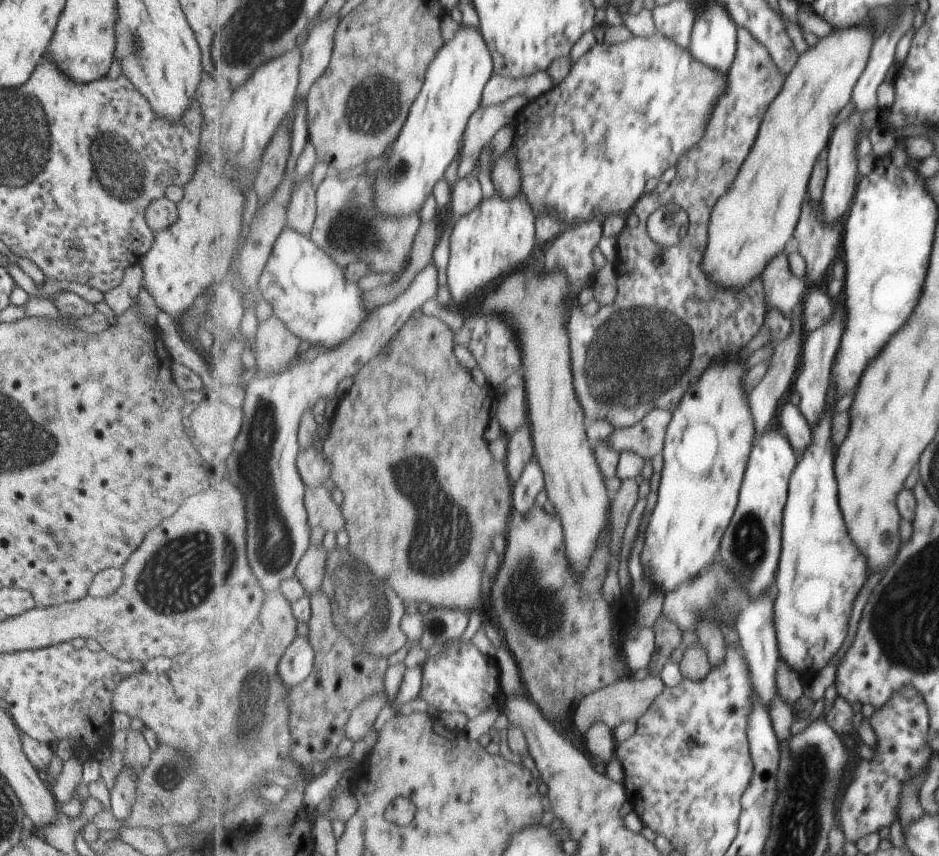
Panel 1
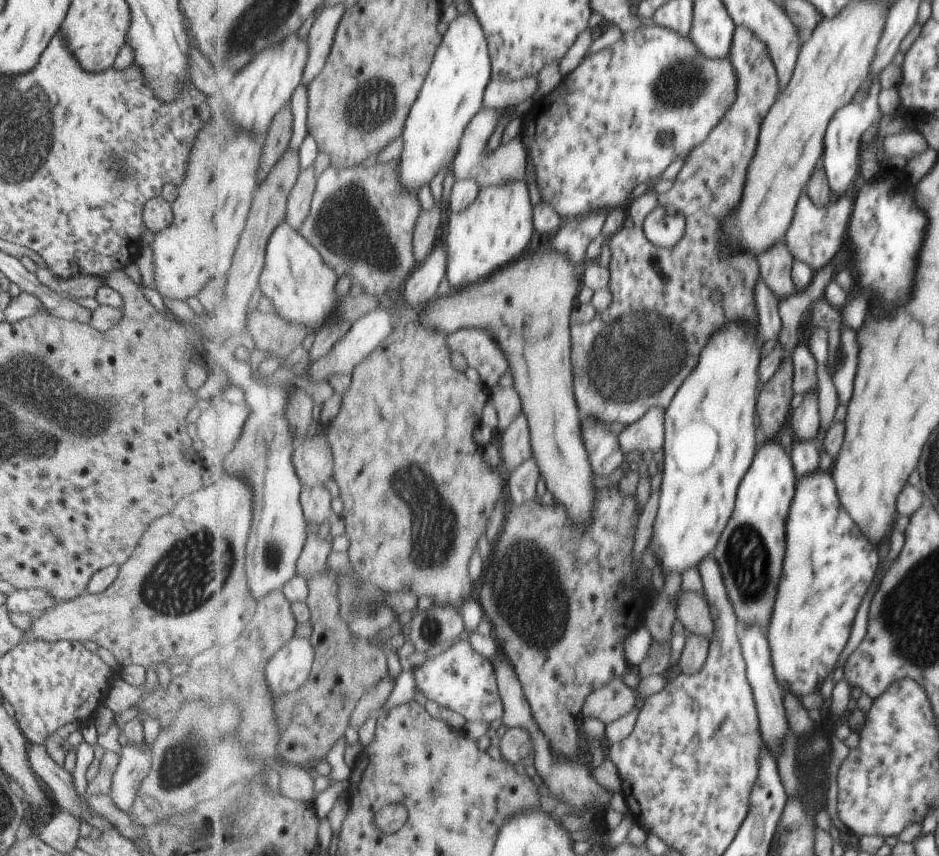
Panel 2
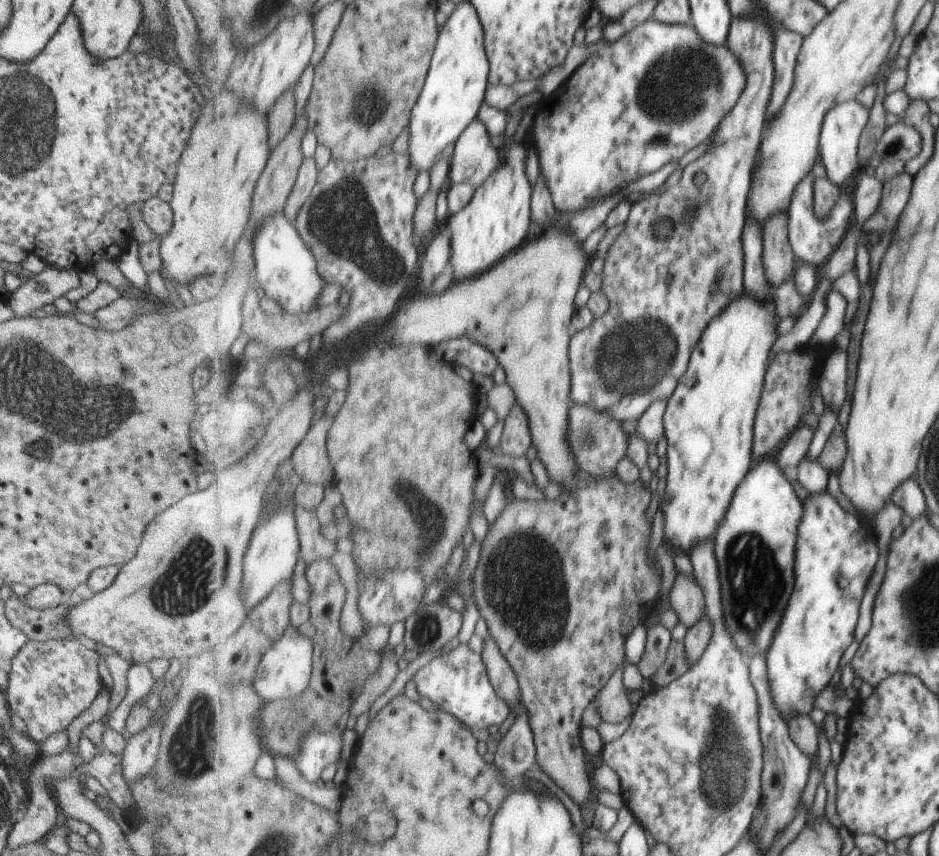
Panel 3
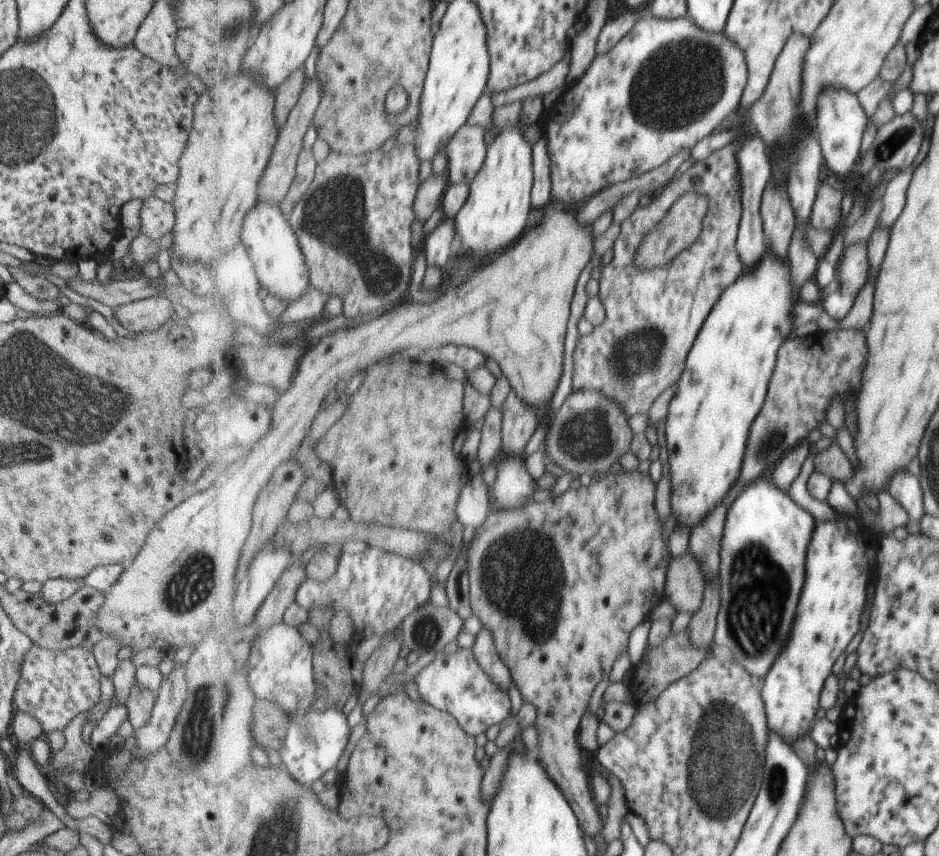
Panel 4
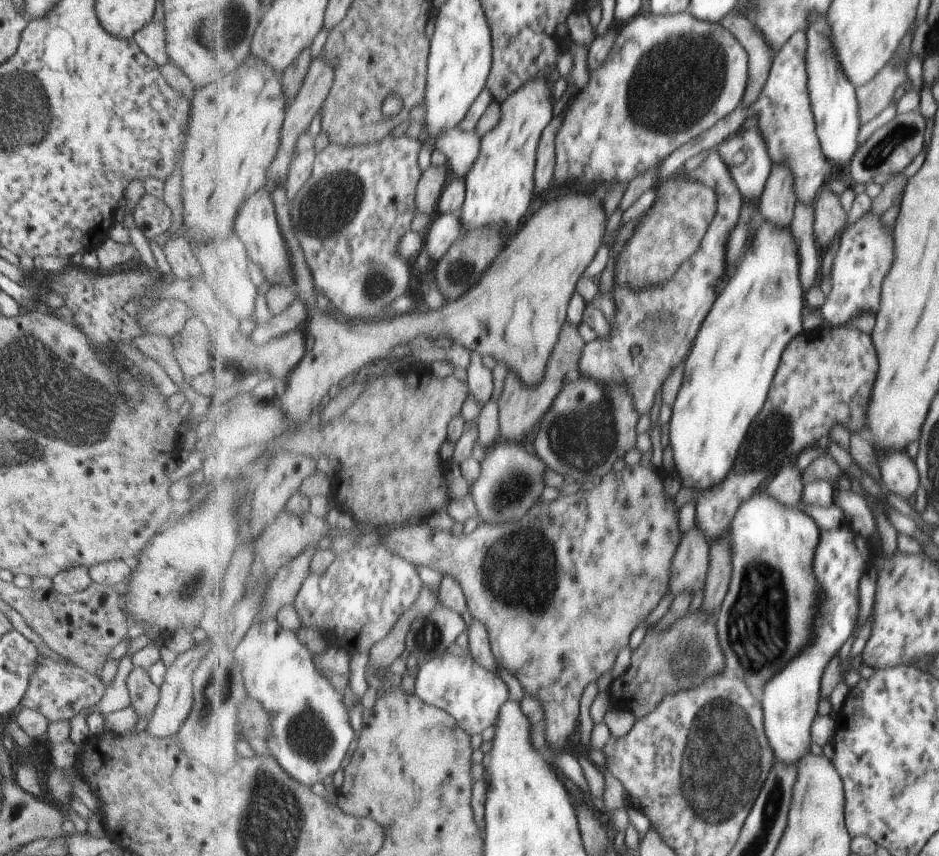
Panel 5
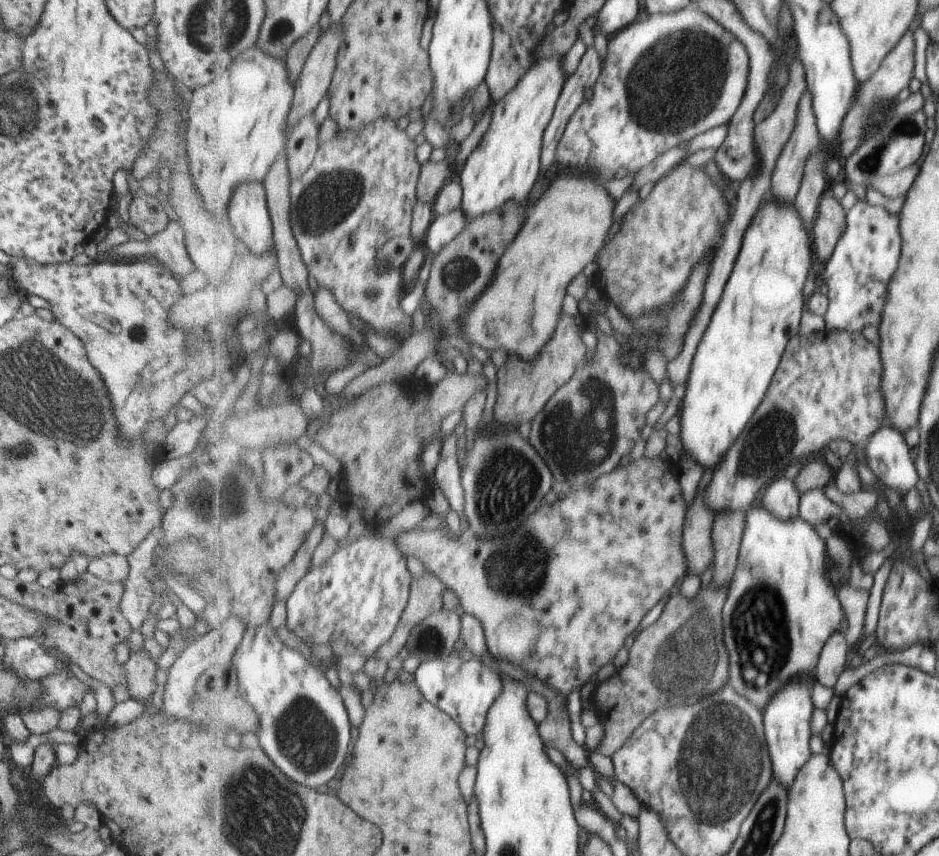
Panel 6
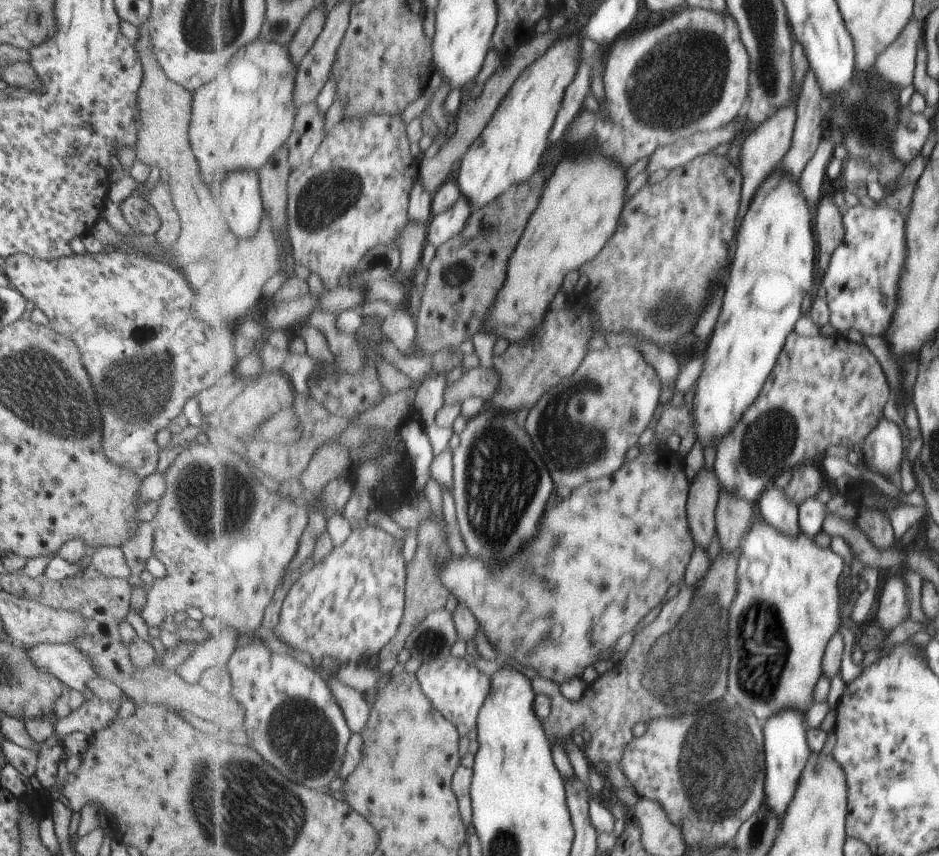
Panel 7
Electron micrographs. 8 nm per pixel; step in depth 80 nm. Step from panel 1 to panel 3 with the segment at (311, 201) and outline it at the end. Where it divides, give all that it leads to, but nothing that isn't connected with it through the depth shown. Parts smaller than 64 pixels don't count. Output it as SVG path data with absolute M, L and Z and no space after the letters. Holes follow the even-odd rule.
M306 158L300 166L298 177L291 196L286 202L284 213L295 224L301 207L307 202L318 181L317 164L315 158Z

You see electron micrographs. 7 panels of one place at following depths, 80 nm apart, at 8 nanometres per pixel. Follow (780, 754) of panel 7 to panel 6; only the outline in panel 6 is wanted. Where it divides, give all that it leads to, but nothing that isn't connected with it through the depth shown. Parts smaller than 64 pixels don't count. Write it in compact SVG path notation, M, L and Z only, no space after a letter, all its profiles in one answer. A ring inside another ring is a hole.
M813 677L793 679L774 695L764 712L764 727L773 757L774 778L789 790L800 770L813 756L809 742L812 734L812 716L816 710L811 702L811 689L814 683Z

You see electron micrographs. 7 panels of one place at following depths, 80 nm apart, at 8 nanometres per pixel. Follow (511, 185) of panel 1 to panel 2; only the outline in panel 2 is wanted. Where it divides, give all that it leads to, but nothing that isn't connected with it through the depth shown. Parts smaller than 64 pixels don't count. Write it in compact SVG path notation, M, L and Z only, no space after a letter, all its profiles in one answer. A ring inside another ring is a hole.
M484 108L469 123L460 142L460 150L451 167L455 181L464 181L470 177L477 181L481 187L488 187L525 178L525 166L527 166L529 154L527 144L521 135L516 136L506 144L501 144L494 150L489 150L489 138L491 138L491 134L497 126L497 120L501 116L503 116L502 110Z

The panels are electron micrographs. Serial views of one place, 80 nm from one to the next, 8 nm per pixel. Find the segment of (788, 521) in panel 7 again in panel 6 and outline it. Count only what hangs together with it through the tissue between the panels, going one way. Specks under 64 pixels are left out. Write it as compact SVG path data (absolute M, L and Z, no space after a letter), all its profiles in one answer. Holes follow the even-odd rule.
M779 476L763 490L759 502L763 502L777 519L793 521L799 518L800 498L801 494L794 480L785 480Z

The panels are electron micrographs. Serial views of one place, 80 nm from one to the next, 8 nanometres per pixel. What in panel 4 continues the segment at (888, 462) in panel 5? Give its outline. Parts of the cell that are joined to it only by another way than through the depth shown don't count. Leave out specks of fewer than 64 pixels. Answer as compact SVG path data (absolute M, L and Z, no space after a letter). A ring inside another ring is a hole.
M901 470L893 478L893 486L889 486L889 494L903 506L911 522L917 522L923 514L923 502L921 502L921 488L919 479L913 474Z

